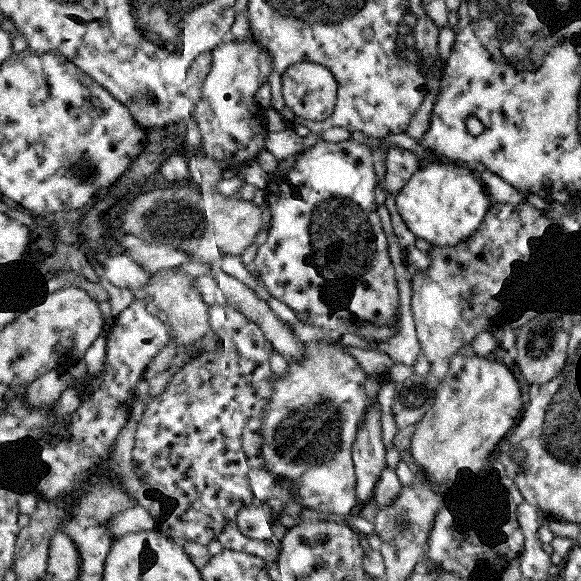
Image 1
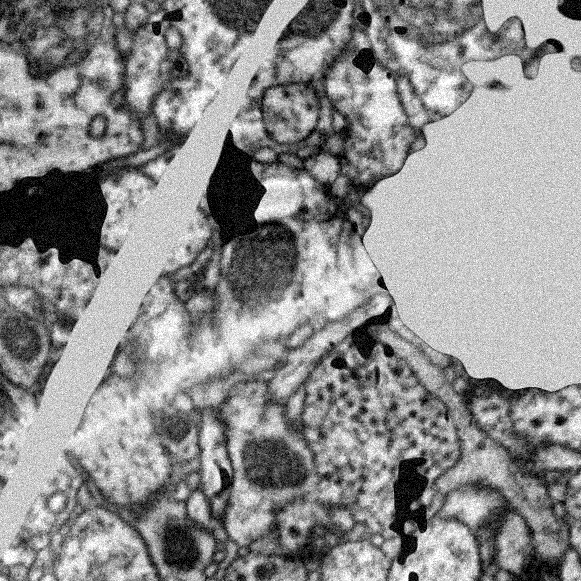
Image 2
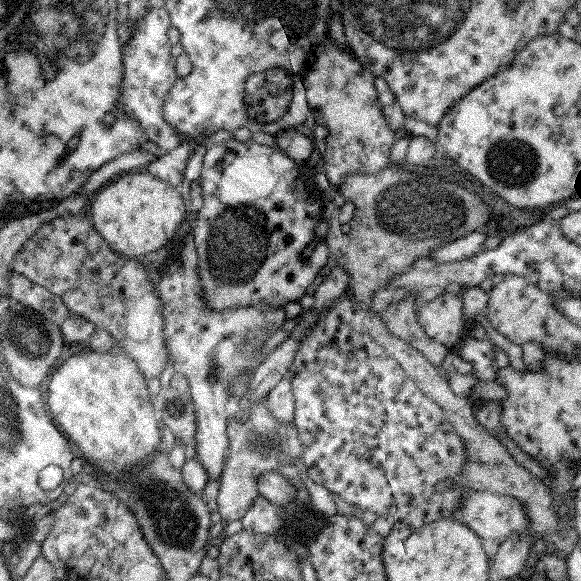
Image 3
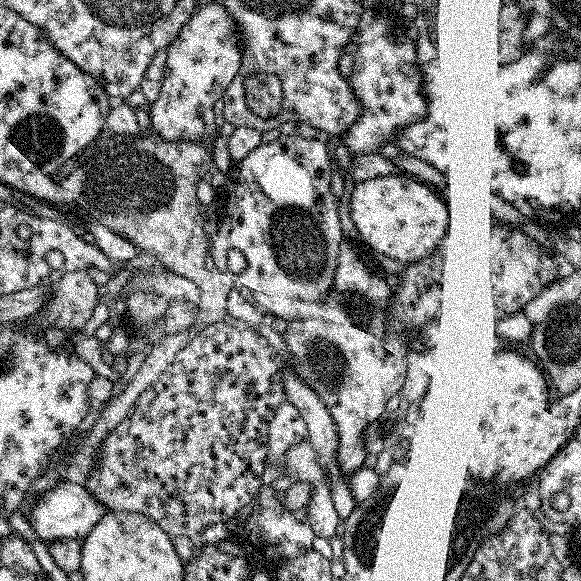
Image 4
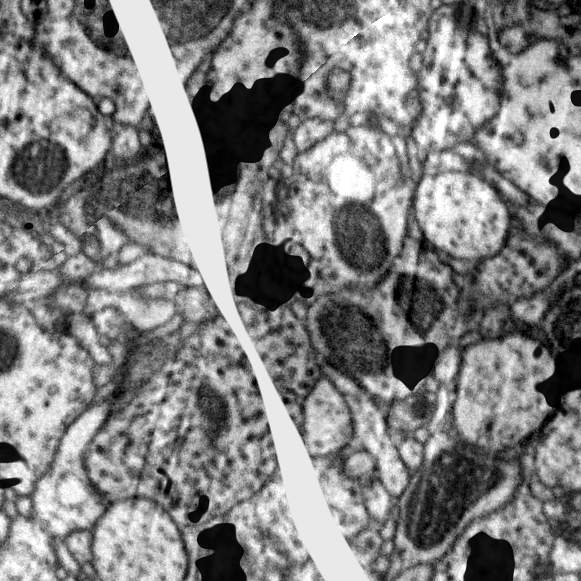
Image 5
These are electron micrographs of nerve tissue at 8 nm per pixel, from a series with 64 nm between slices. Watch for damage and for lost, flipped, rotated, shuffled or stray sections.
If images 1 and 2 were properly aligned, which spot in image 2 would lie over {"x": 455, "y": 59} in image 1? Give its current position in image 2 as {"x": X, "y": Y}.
{"x": 114, "y": 66}

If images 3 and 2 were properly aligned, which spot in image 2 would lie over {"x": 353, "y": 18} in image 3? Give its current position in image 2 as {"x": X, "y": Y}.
{"x": 376, "y": 12}

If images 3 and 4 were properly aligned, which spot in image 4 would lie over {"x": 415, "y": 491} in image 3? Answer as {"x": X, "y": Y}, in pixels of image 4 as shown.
{"x": 159, "y": 484}

